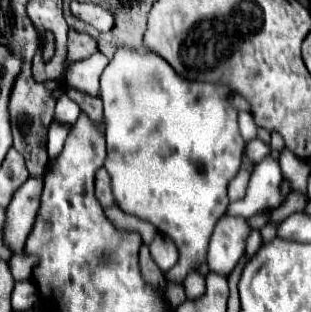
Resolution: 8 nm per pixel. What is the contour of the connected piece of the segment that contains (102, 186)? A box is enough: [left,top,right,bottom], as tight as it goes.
[95,168,117,208]

